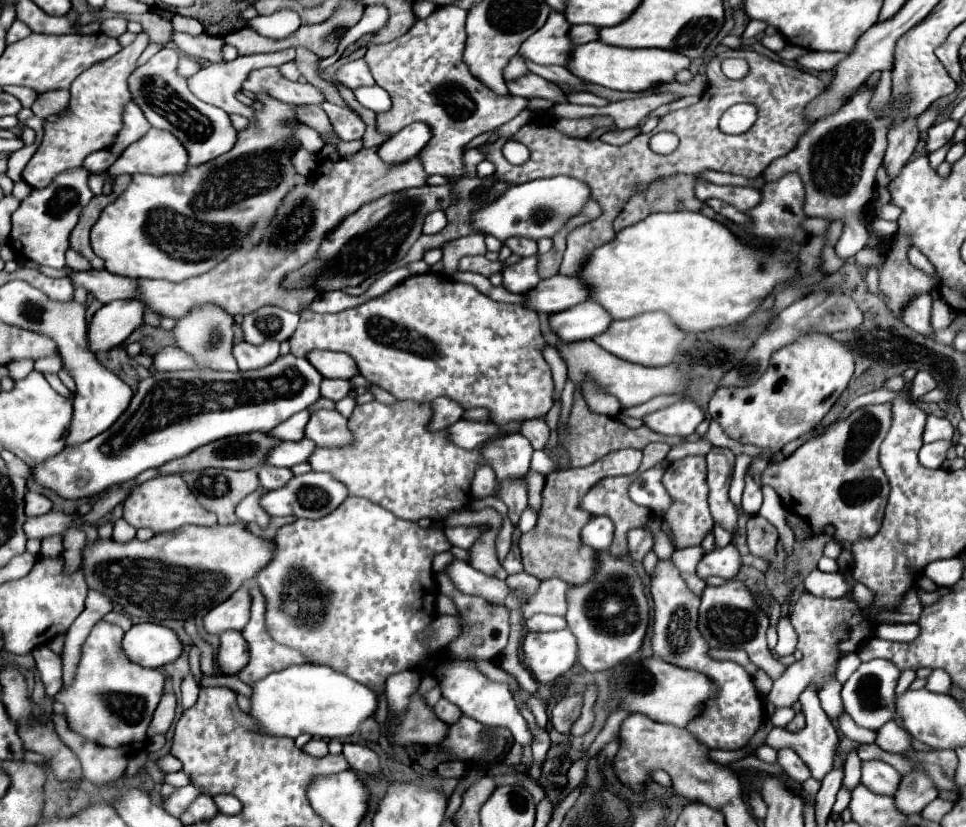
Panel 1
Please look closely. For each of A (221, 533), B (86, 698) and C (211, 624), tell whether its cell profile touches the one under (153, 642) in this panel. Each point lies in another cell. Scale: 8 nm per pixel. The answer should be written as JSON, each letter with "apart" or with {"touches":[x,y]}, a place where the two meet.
{"A":{"touches":[147,620]},"B":{"touches":[131,660]},"C":"apart"}

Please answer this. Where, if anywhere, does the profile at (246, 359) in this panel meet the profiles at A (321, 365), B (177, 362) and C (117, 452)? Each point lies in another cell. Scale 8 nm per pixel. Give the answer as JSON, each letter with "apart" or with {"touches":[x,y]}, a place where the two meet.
{"A":"apart","B":"apart","C":{"touches":[260,367]}}

